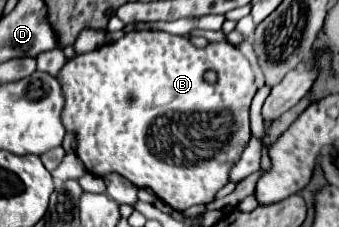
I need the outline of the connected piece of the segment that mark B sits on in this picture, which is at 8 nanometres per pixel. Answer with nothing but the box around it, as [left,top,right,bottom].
[58,31,256,211]

